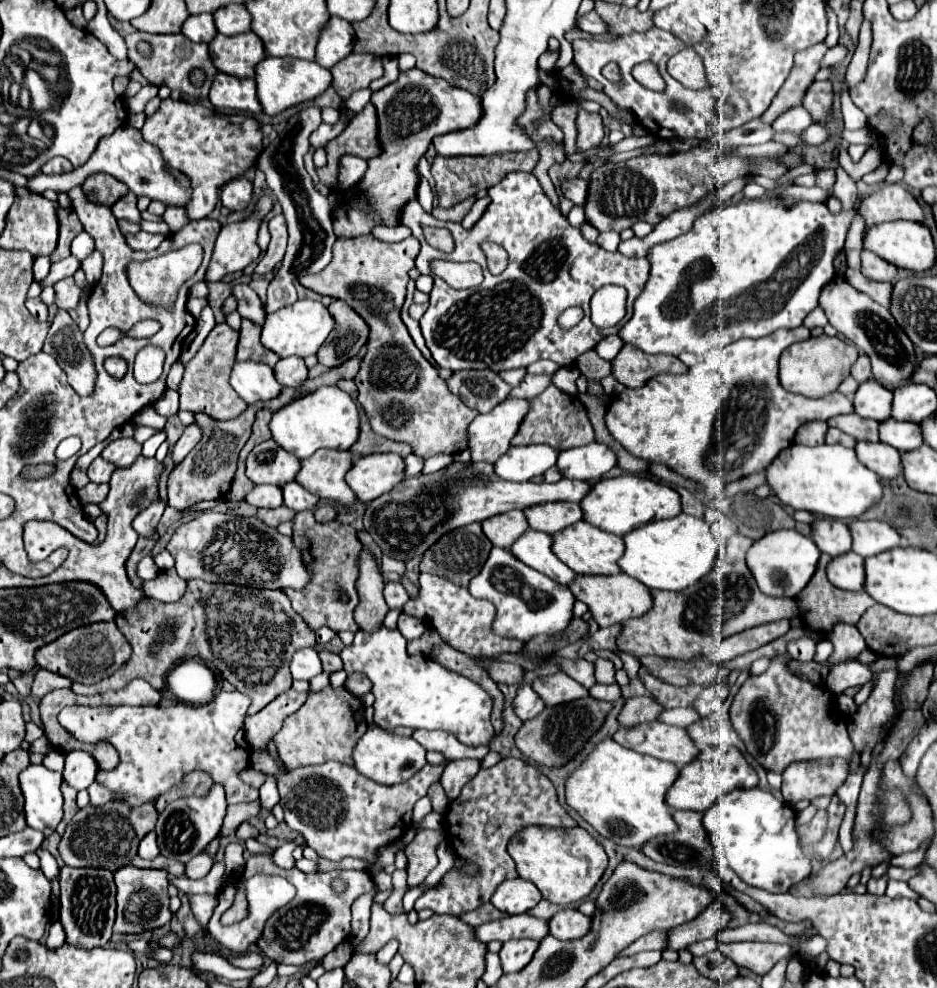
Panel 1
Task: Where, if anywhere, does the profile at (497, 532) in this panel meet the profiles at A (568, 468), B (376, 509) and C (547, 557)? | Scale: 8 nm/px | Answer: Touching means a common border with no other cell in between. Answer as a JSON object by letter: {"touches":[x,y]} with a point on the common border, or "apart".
{"A":"apart","B":{"touches":[501,513]},"C":{"touches":[519,537]}}

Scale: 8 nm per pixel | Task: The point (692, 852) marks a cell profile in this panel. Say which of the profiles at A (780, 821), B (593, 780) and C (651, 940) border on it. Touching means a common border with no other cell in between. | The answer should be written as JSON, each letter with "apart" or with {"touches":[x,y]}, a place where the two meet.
{"A":{"touches":[704,826]},"B":{"touches":[666,834]},"C":"apart"}

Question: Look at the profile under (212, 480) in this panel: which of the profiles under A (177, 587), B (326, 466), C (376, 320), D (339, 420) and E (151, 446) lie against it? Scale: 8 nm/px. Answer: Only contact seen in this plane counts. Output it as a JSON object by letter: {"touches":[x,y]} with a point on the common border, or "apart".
{"A":"apart","B":"apart","C":{"touches":[358,368]},"D":{"touches":[303,395]},"E":"apart"}

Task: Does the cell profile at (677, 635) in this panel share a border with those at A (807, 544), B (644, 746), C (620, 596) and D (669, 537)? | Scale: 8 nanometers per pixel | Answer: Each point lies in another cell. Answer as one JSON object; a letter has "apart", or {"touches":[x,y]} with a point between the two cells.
{"A":{"touches":[756,580]},"B":"apart","C":{"touches":[643,613]},"D":{"touches":[687,587]}}

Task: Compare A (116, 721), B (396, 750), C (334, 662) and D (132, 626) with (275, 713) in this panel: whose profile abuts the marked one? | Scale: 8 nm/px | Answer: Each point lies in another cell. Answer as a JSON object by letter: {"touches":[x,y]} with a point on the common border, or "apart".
{"A":{"touches":[245,734]},"B":"apart","C":"apart","D":{"touches":[270,701]}}

